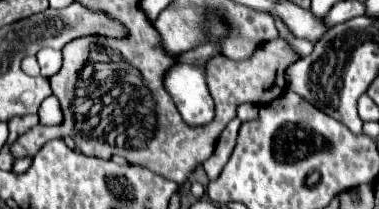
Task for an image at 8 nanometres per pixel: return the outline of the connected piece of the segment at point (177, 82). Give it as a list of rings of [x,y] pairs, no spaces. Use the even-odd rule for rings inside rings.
[[[203,44],[191,52],[179,54],[179,62],[165,76],[165,88],[189,126],[203,126],[214,118],[214,115],[211,115],[214,113],[214,101],[205,82],[205,62],[215,54],[219,54],[219,48],[215,44]]]

